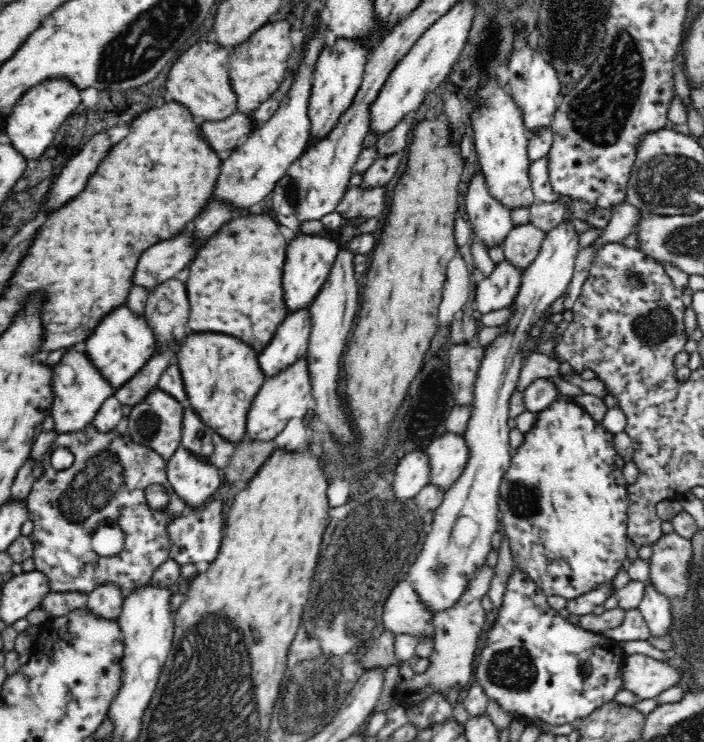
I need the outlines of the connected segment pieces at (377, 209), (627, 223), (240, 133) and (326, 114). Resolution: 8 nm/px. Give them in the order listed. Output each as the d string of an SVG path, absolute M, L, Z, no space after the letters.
M354 187L347 190L336 207L343 219L347 222L356 220L369 220L382 214L386 208L386 190L384 187L373 189L360 189Z
M627 200L621 205L613 206L611 212L612 219L608 226L602 229L598 238L590 245L590 247L594 247L594 250L598 250L608 243L620 243L623 238L632 233L632 228L635 227L641 216L641 210L632 206Z
M239 111L222 121L201 121L201 133L220 158L241 146L256 128L258 124L253 124L252 114Z
M336 39L324 47L316 60L313 70L311 96L308 104L310 137L312 142L320 142L333 131L336 123L350 110L354 98L361 90L368 49L360 47L354 39Z

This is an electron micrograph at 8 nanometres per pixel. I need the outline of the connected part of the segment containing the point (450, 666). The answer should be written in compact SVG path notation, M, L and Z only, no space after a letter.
M482 566L475 574L474 578L471 578L468 588L466 588L465 594L446 611L438 612L434 614L434 627L436 627L436 634L434 636L434 650L432 651L430 659L429 669L424 674L413 674L409 672L409 669L405 665L402 665L402 661L398 664L398 680L396 680L396 692L394 694L393 702L396 702L400 707L406 710L406 714L410 710L416 710L420 704L424 704L430 696L445 696L448 700L448 695L452 688L460 688L465 690L466 684L470 682L472 678L472 670L474 670L474 660L476 660L476 654L478 654L478 648L480 648L480 634L482 634L484 622L486 622L486 611L482 607L481 600L484 595L488 595L492 577L494 577L495 571L488 566Z

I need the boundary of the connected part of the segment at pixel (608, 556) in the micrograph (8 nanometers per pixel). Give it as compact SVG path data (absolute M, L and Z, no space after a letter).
M560 396L550 406L536 413L536 420L528 432L523 433L523 441L511 456L510 466L500 482L498 488L498 512L499 531L508 539L508 547L512 554L515 570L524 571L526 577L531 580L547 596L558 596L566 600L576 599L588 592L598 590L600 586L611 583L613 578L622 569L622 563L627 559L628 548L627 512L630 499L628 496L628 484L624 479L624 472L616 465L616 459L620 456L613 443L614 435L607 431L601 422L594 420L573 398Z

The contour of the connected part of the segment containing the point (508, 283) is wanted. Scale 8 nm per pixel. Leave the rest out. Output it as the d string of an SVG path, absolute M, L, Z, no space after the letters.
M505 260L497 264L487 278L477 277L474 304L477 315L488 314L512 304L520 288L522 274L520 269L514 269Z

